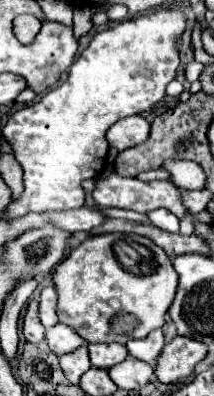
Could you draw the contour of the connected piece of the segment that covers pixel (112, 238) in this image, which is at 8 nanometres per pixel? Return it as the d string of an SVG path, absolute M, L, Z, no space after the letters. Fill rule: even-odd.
M99 234L87 238L55 268L53 282L57 288L59 322L71 326L87 342L119 342L145 338L151 330L165 324L165 312L175 300L177 272L165 251L144 237L144 246L152 251L159 268L149 276L127 272L111 248L121 234Z

